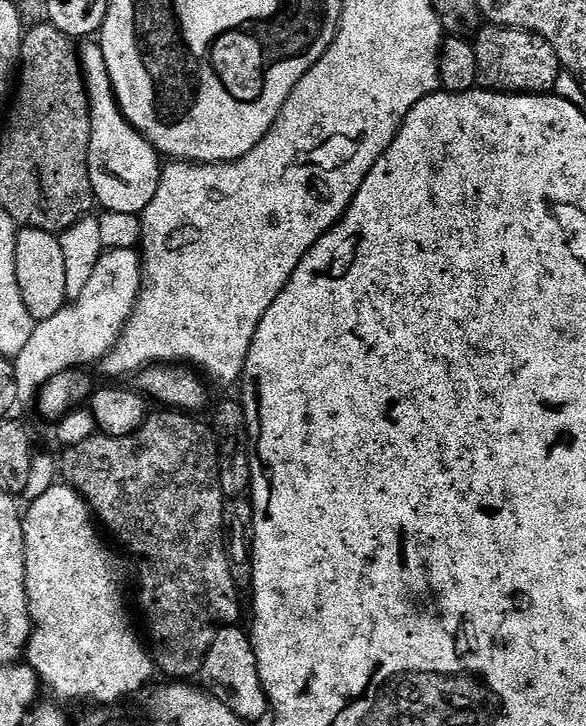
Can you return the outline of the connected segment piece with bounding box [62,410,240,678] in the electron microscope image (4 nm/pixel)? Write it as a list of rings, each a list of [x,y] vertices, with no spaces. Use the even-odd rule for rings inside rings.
[[[179,410],[156,411],[134,434],[122,438],[93,434],[71,445],[65,451],[64,464],[62,460],[62,476],[88,503],[103,531],[112,532],[128,551],[127,559],[130,564],[132,559],[140,571],[140,612],[148,627],[146,644],[153,665],[168,675],[165,677],[188,678],[197,671],[217,628],[235,621],[232,619],[240,612],[240,600],[224,553],[226,499],[216,435],[195,415]]]

